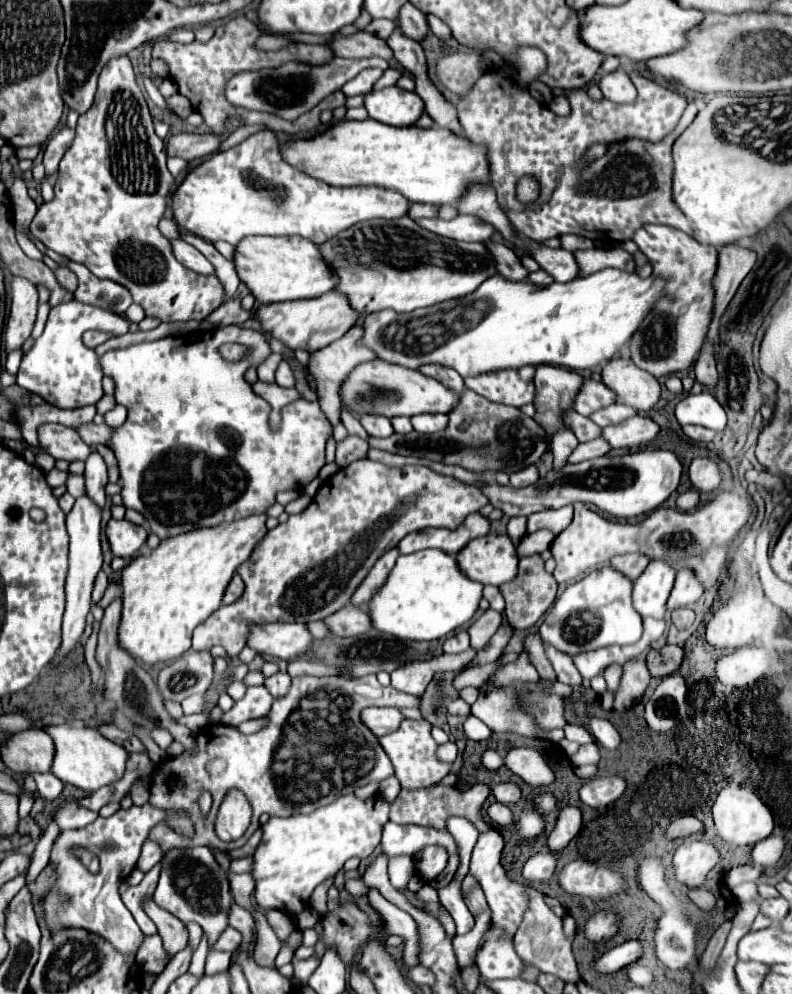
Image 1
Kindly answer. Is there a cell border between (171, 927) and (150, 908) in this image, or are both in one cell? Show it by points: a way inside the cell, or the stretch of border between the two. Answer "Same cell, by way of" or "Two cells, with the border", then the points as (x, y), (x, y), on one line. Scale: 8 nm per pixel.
Same cell, by way of (167, 929)

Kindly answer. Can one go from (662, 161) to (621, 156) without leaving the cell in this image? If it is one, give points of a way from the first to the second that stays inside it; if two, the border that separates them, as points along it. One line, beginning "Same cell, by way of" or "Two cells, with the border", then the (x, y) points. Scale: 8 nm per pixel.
Same cell, by way of (641, 166)

